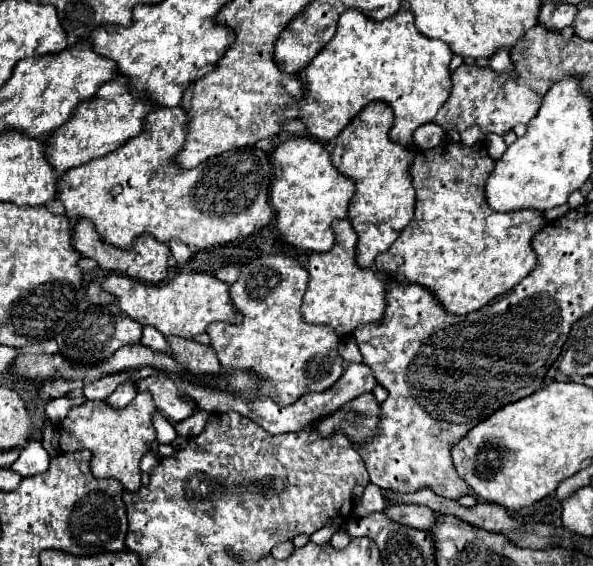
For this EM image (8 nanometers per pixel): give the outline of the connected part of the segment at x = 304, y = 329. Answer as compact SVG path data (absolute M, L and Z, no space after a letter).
M266 255L254 259L240 267L240 277L230 285L230 299L238 313L244 317L240 323L212 323L206 327L206 335L210 337L210 347L216 351L218 361L226 373L234 371L254 371L260 379L258 395L272 397L278 405L286 407L298 401L306 393L320 393L330 389L340 375L344 373L344 361L338 355L338 337L332 329L324 329L324 325L304 325L300 321L300 301L304 289L308 287L308 273L304 267L292 257L286 255Z

